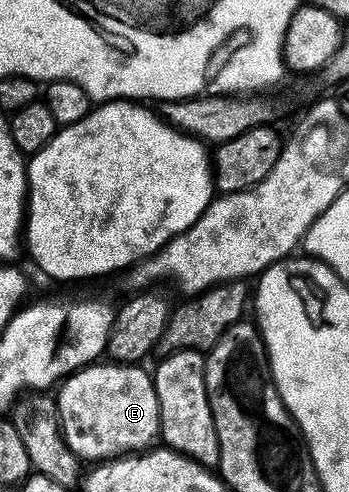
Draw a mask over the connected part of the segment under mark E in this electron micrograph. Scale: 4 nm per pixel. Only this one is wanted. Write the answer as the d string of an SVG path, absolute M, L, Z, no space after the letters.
M98 361L81 368L60 384L62 399L56 400L57 409L68 430L69 427L73 430L71 443L74 448L86 447L101 455L105 447L117 447L121 443L122 452L144 453L158 442L161 434L159 397L152 374L148 370L145 372L143 367Z

